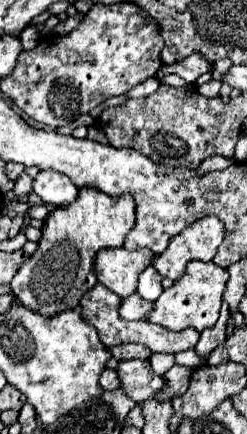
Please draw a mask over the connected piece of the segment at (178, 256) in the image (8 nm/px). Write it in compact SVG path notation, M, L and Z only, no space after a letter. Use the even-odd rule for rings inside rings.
M205 216L179 232L165 252L153 260L153 268L169 280L179 280L191 260L213 260L219 244L223 242L225 228L217 216Z

